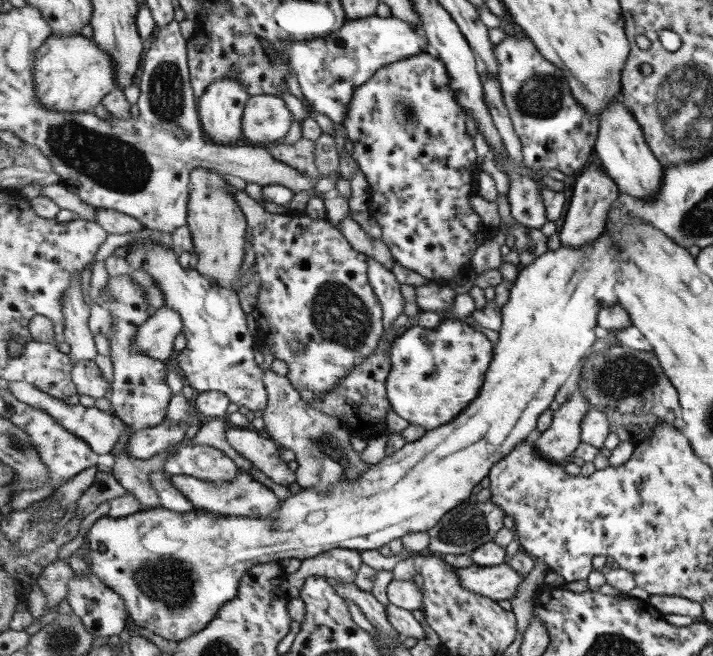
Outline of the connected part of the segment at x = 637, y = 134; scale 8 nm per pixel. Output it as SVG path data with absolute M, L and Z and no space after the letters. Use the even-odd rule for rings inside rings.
M621 96L617 101L613 101L607 107L605 113L600 116L600 131L595 153L602 166L605 166L611 179L618 184L620 193L642 198L643 200L651 200L659 195L659 191L663 187L665 167L647 144L639 121L627 109L627 105L623 103Z

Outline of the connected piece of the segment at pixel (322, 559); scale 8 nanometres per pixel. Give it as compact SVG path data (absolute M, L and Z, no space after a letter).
M331 550L319 557L303 561L301 569L287 577L285 588L291 591L291 599L297 599L304 586L304 579L309 576L318 575L343 583L355 583L363 564L363 557L359 551Z

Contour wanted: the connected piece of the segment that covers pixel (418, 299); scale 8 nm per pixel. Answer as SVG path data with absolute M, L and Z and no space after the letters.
M436 284L418 285L414 287L415 302L419 311L436 311L442 314L443 317L447 315L451 317L451 310L453 310L453 302L457 298L458 292L448 287L442 287Z

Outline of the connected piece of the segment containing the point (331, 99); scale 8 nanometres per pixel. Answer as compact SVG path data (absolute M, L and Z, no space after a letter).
M373 15L347 20L341 30L330 37L313 41L283 44L307 103L317 113L329 116L331 121L343 126L355 91L385 66L403 61L415 54L427 53L429 40L406 19L392 15L389 18Z

